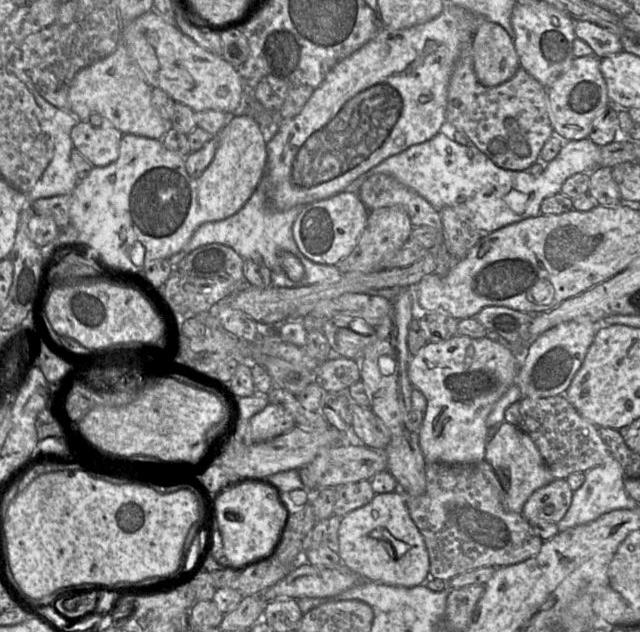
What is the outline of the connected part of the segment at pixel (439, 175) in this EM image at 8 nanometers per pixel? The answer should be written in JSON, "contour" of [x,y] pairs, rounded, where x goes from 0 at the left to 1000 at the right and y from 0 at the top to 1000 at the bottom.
{"contour":[[[688,207],[677,218],[602,252],[559,280],[539,302],[561,309],[561,299],[575,280],[603,275],[652,304],[683,331],[713,328],[725,321],[731,343],[745,362],[767,369],[845,339],[848,315],[875,305],[878,291],[891,278],[941,264],[938,252],[938,233],[920,218],[891,222],[878,231],[872,245],[856,256],[850,272],[842,280],[834,280],[820,271],[786,267],[742,229],[720,229]]]}

